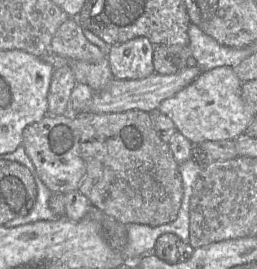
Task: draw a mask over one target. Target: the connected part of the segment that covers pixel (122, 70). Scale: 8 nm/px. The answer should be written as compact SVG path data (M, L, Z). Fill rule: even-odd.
M137 37L111 46L108 62L115 79L137 80L152 75L154 45L145 37Z

